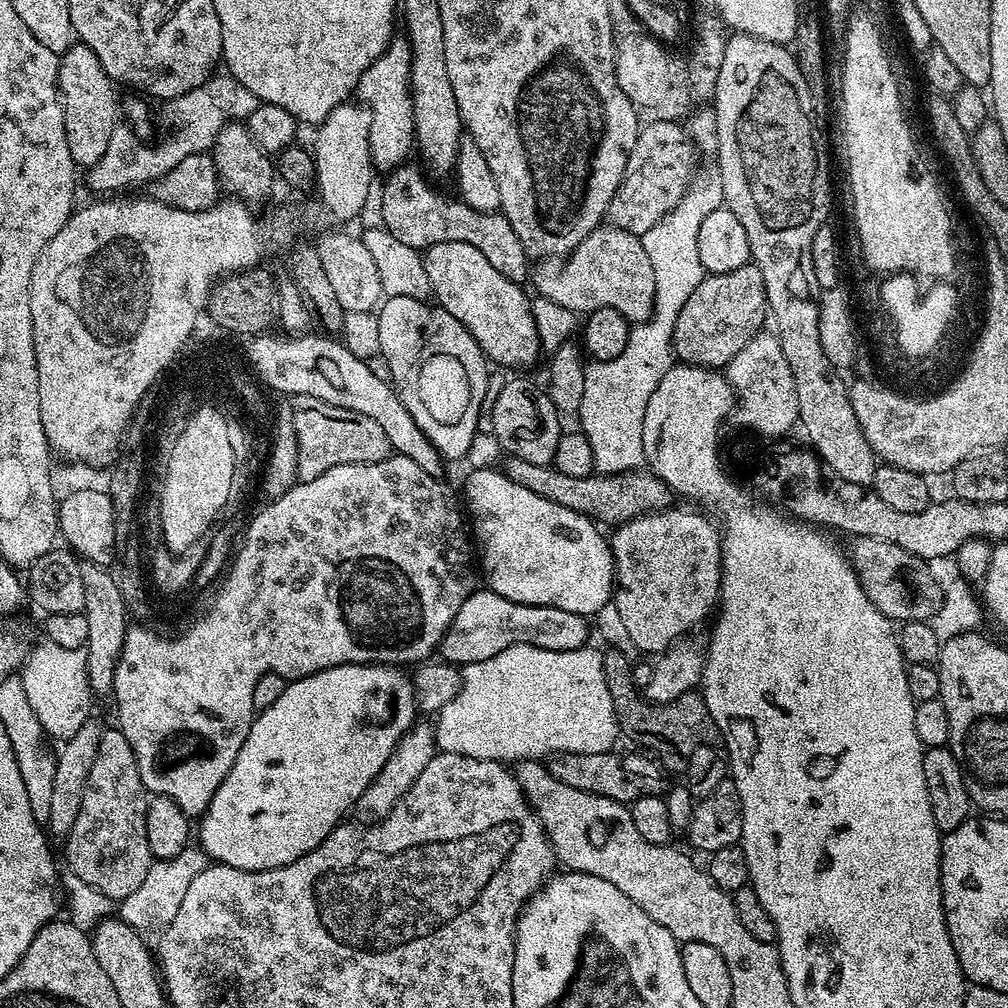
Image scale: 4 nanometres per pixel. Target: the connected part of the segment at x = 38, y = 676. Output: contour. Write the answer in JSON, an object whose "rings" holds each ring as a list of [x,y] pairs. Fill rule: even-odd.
{"rings":[[[41,639],[33,645],[20,674],[26,698],[38,716],[45,735],[56,738],[58,742],[73,737],[92,714],[90,706],[94,701],[94,693],[89,686],[85,652],[84,648],[67,650]]]}

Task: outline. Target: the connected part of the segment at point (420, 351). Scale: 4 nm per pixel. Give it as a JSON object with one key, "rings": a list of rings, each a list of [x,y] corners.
{"rings":[[[390,297],[379,305],[378,315],[379,353],[389,363],[390,383],[396,389],[402,406],[414,418],[418,430],[438,450],[445,461],[463,461],[470,450],[478,426],[479,408],[486,393],[486,382],[490,371],[490,361],[484,351],[474,342],[466,326],[445,308],[433,306],[423,300],[406,297]]]}

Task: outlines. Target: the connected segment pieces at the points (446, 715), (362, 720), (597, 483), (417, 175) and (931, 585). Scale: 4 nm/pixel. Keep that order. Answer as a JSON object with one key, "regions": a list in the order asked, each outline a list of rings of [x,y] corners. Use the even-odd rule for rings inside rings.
{"regions":[[[[515,644],[502,654],[494,654],[494,658],[486,658],[482,662],[463,665],[460,671],[460,689],[446,706],[442,706],[440,712],[435,713],[434,727],[436,730],[436,747],[441,752],[450,754],[466,754],[466,758],[478,758],[479,760],[499,760],[501,762],[519,762],[522,760],[540,760],[541,758],[551,758],[557,752],[569,752],[570,754],[598,754],[607,752],[613,747],[612,744],[618,737],[618,725],[616,715],[610,702],[610,690],[606,690],[606,678],[602,674],[602,655],[584,656],[583,651],[565,652],[557,664],[552,664],[548,668],[546,654],[543,649],[533,644]]],[[[343,664],[327,668],[321,672],[315,672],[309,676],[303,676],[301,680],[294,680],[285,683],[278,702],[274,706],[263,709],[253,719],[250,726],[250,734],[246,734],[246,742],[242,742],[242,750],[238,750],[238,758],[234,758],[234,766],[230,766],[230,774],[214,790],[214,798],[210,798],[210,806],[199,817],[200,824],[200,841],[199,847],[202,849],[205,857],[209,861],[217,864],[225,864],[238,870],[250,870],[251,872],[261,872],[271,868],[281,868],[298,858],[302,858],[310,850],[319,846],[330,833],[336,828],[336,825],[345,819],[344,816],[348,811],[353,811],[354,805],[359,801],[366,786],[386,766],[386,758],[394,746],[403,738],[404,733],[411,730],[412,725],[418,720],[418,693],[414,687],[414,680],[411,675],[408,676],[403,667],[393,666],[391,664]]],[[[507,455],[502,462],[502,471],[508,480],[524,486],[534,494],[555,502],[566,509],[595,520],[597,523],[619,526],[626,521],[644,516],[647,512],[662,512],[674,504],[674,493],[651,470],[635,472],[597,473],[586,478],[573,478],[553,465],[526,462],[517,456]],[[504,464],[504,465],[503,465]]],[[[405,162],[399,168],[387,173],[384,189],[380,192],[380,216],[382,226],[399,241],[417,250],[438,246],[438,242],[466,242],[479,250],[494,270],[510,282],[521,286],[530,280],[530,258],[522,246],[522,238],[514,234],[514,226],[500,212],[479,212],[466,206],[459,198],[451,200],[448,196],[439,196],[434,189],[428,188],[424,181],[425,173]]],[[[857,536],[851,544],[852,549],[847,549],[846,555],[852,561],[852,569],[856,571],[866,598],[882,610],[884,617],[893,622],[931,621],[938,614],[943,602],[943,590],[930,574],[927,560],[918,559],[910,554],[910,550],[902,550],[902,546],[894,542],[882,542],[882,538]]]]}

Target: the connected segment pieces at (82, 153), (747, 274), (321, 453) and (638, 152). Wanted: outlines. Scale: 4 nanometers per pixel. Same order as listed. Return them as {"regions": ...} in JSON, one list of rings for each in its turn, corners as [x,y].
{"regions":[[[[76,42],[60,56],[56,89],[60,92],[70,158],[76,163],[77,169],[92,168],[98,158],[106,154],[106,146],[110,146],[110,134],[114,134],[118,123],[117,85],[106,74],[102,62],[98,62],[98,54],[94,54],[94,50],[85,44]]],[[[749,262],[726,274],[709,273],[679,310],[672,335],[673,353],[681,363],[713,370],[727,367],[750,338],[763,329],[765,318],[765,283],[755,264]]],[[[298,396],[291,401],[290,411],[298,440],[298,474],[300,480],[313,480],[318,474],[326,474],[334,466],[347,464],[377,464],[392,452],[384,431],[366,418],[366,414],[354,414],[354,410],[342,410],[322,402],[318,398]]],[[[677,121],[645,123],[627,158],[622,182],[607,207],[607,221],[614,228],[643,237],[674,206],[683,201],[691,185],[698,149]]]]}

